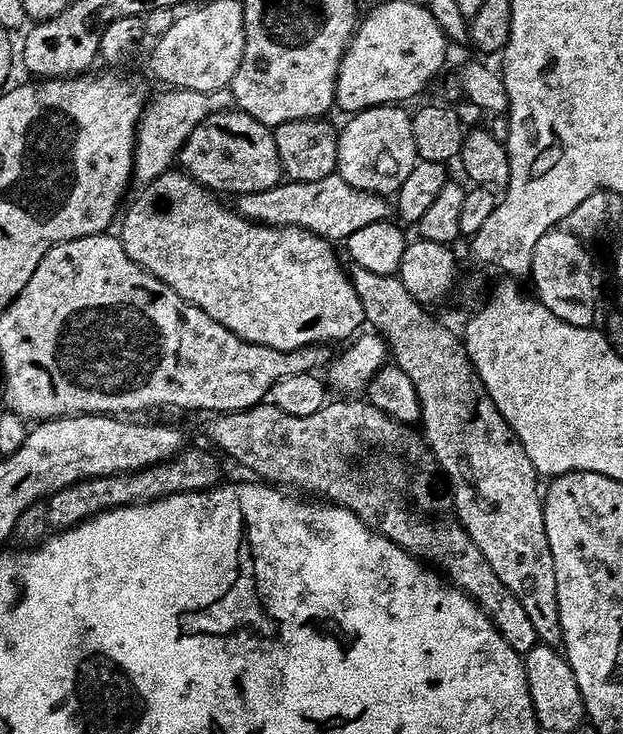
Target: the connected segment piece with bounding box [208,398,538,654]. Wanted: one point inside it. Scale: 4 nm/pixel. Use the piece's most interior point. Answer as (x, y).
(320, 452)

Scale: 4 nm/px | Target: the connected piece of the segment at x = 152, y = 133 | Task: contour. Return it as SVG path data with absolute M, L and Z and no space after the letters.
M228 88L185 94L180 90L162 90L156 97L147 101L144 113L136 126L136 149L132 159L132 175L137 185L149 184L163 172L173 167L174 161L180 155L180 147L190 138L194 126L202 122L210 114L226 112L233 107L232 93Z

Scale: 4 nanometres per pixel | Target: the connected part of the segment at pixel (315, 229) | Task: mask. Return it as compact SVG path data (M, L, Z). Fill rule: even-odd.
M338 174L318 178L318 182L288 180L275 184L270 190L246 192L235 197L234 207L240 215L256 224L269 224L279 228L305 228L323 240L347 241L350 234L371 226L373 222L389 219L390 204L378 192L367 192L350 186Z

